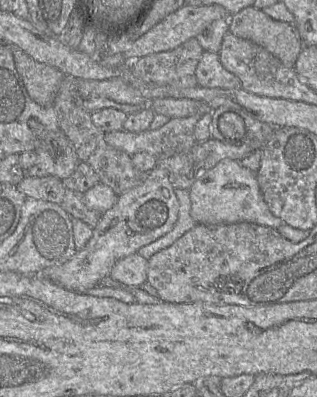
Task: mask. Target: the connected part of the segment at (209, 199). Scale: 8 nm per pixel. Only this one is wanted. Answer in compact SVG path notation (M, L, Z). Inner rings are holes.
M221 160L201 175L190 187L191 217L197 224L217 225L249 222L278 229L283 220L269 210L256 178L256 174L245 168L240 161Z

